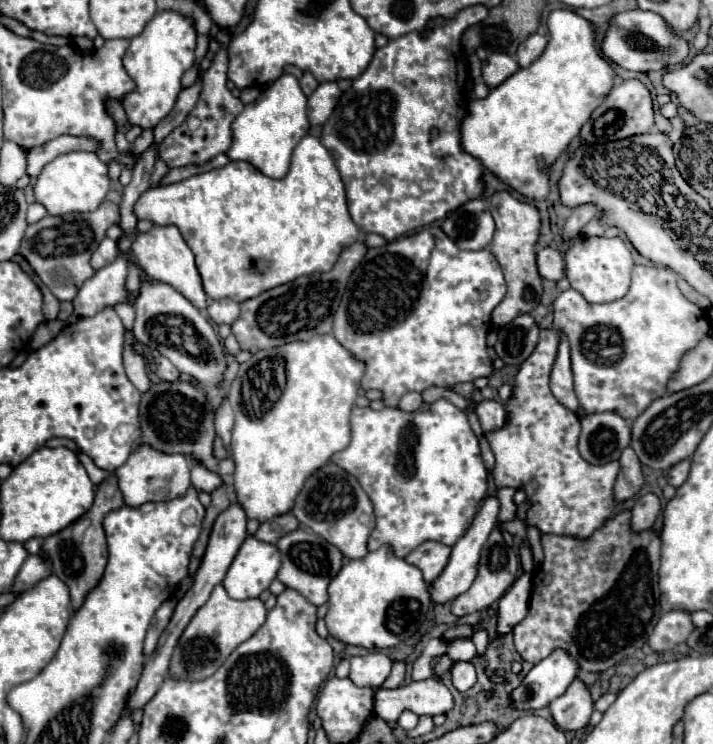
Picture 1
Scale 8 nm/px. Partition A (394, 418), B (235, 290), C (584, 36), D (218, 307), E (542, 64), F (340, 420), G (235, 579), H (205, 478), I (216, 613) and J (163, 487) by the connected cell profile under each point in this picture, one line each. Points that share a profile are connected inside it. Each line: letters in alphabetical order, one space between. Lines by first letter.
A
B
C E
D
F
G
H
I
J

